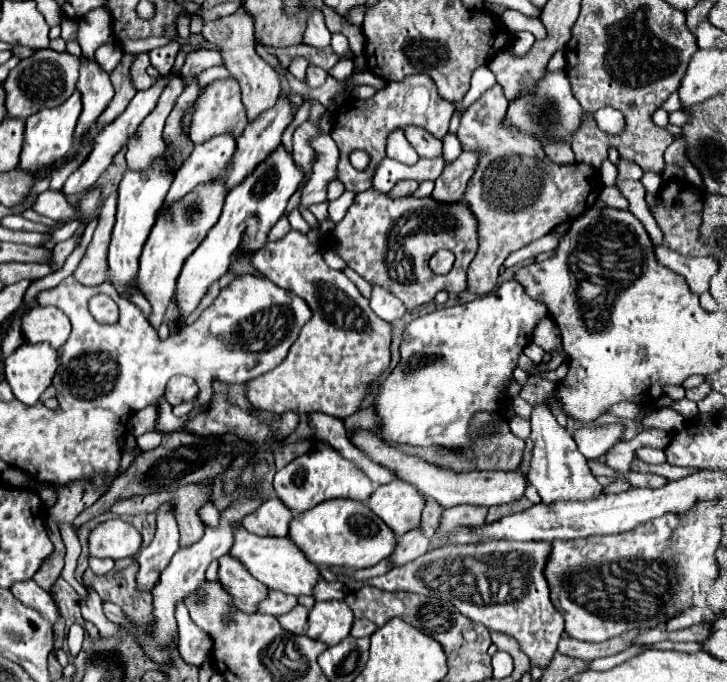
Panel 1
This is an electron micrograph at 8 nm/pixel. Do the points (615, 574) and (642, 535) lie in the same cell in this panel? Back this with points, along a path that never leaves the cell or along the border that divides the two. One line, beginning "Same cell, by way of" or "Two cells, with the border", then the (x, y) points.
Same cell, by way of (633, 560)

